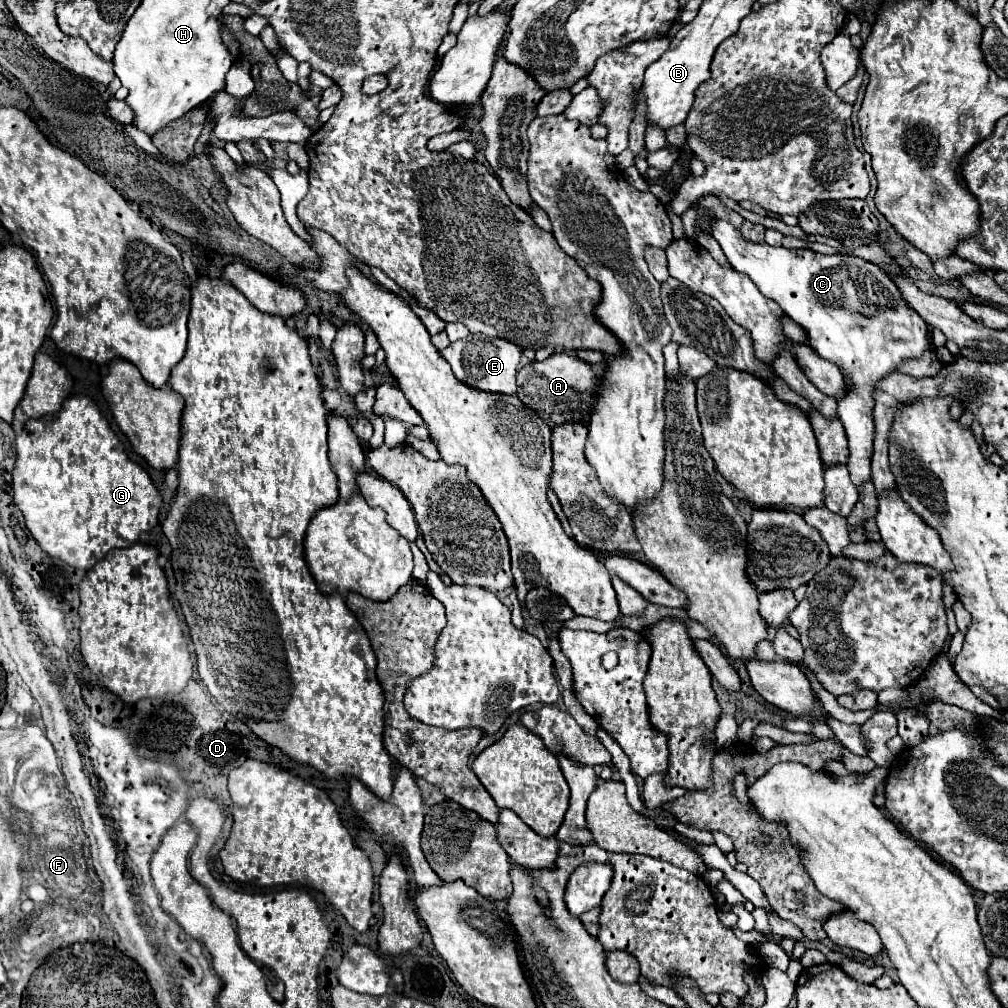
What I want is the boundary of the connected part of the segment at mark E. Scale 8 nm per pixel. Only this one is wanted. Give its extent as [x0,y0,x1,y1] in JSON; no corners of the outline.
[441,334,521,394]

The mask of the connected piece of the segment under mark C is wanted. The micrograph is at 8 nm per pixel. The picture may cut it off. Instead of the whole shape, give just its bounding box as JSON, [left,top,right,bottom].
[709,218,927,486]

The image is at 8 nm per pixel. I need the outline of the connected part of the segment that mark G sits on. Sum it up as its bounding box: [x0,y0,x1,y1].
[13,396,161,570]

